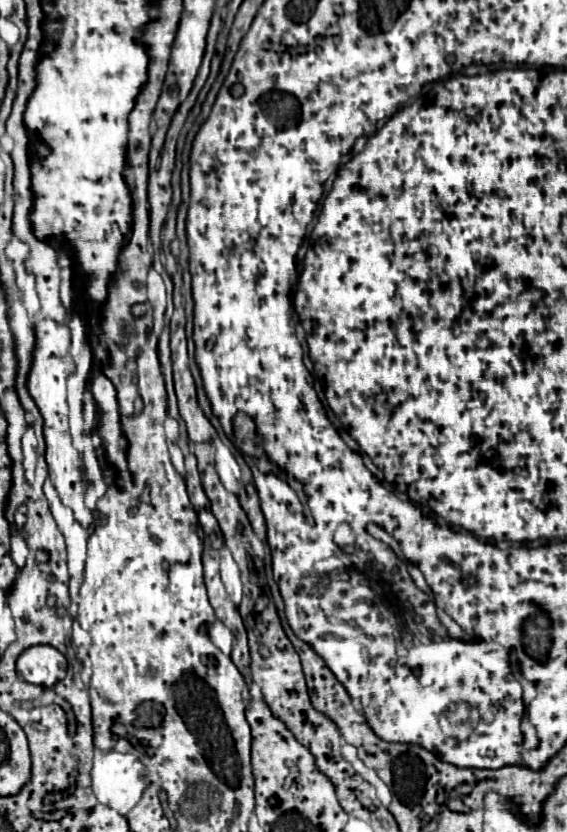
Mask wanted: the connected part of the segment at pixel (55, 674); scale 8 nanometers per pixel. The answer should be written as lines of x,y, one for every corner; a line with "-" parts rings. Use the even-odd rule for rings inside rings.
33,645
19,655
17,673
29,683
53,687
67,673
67,659
51,645

